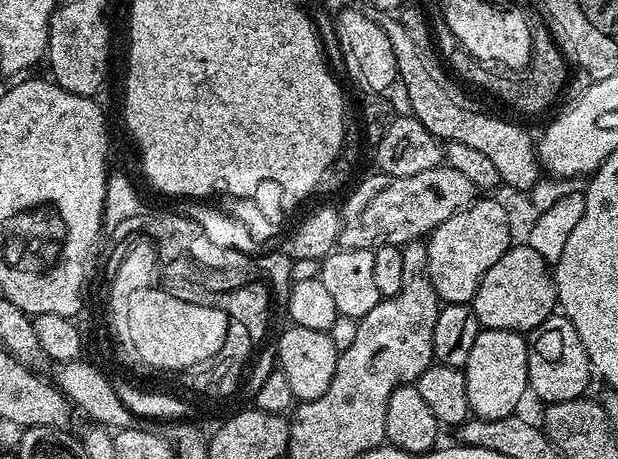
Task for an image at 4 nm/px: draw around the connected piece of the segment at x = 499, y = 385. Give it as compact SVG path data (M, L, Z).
M482 329L475 335L471 355L467 355L465 378L467 379L467 403L473 417L503 419L512 417L529 389L527 375L528 340L515 331Z

